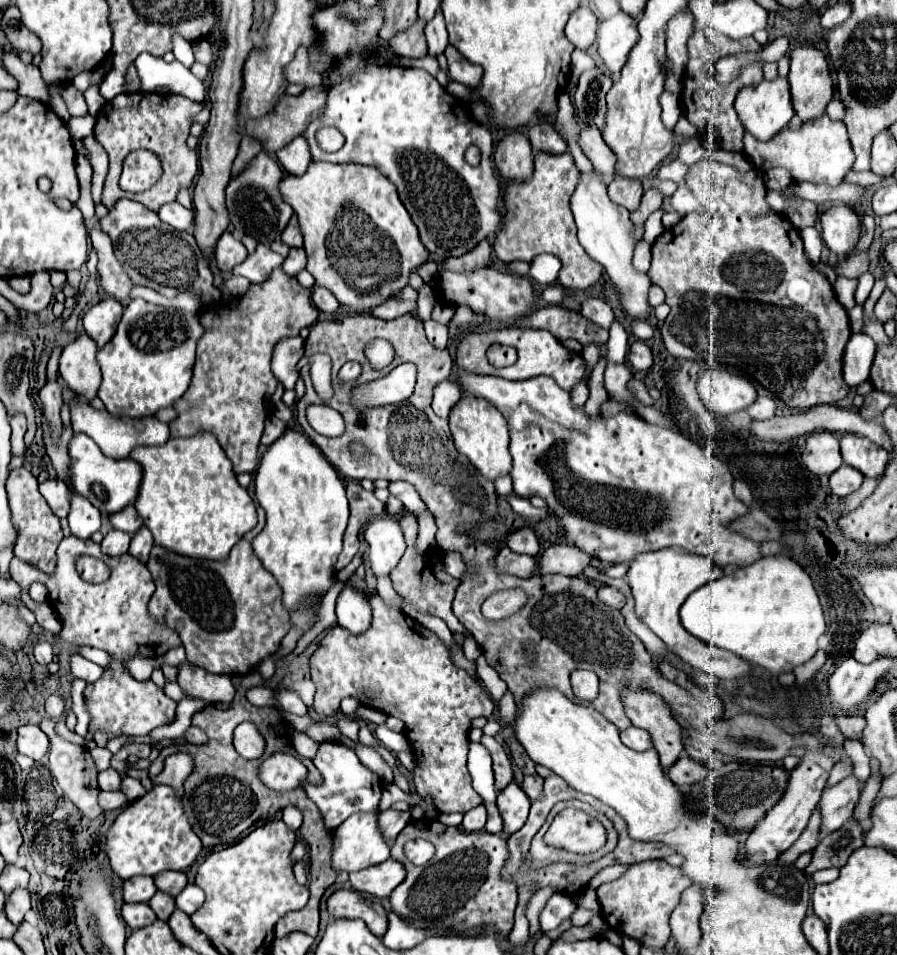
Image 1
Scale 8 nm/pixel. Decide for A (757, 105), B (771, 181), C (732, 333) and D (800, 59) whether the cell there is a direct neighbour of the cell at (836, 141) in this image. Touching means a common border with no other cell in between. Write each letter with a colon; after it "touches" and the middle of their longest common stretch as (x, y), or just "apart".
A: touches (764, 139)
B: touches (781, 169)
C: touches (758, 171)
D: touches (814, 119)

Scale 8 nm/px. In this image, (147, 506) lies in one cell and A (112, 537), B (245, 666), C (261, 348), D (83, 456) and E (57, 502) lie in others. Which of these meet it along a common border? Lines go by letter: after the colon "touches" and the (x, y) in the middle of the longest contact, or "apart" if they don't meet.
A: apart
B: touches (196, 557)
C: touches (224, 452)
D: touches (141, 476)
E: apart

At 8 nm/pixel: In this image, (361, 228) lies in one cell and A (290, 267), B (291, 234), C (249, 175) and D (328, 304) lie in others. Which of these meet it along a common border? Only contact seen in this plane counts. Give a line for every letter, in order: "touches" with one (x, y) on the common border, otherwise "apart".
A: touches (306, 256)
B: touches (300, 229)
C: touches (282, 195)
D: touches (330, 292)

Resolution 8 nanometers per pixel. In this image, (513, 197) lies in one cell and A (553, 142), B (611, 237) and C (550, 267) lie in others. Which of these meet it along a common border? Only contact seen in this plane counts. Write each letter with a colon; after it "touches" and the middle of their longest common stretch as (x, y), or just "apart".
A: touches (551, 153)
B: touches (576, 229)
C: touches (552, 254)

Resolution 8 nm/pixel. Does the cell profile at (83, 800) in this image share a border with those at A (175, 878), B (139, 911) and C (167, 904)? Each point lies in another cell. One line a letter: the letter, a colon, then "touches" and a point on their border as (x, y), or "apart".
A: apart
B: apart
C: apart

